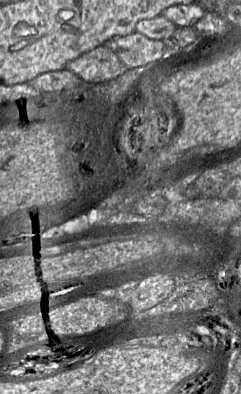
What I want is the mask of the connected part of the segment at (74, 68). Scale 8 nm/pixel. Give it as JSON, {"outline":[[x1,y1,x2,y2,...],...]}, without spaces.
{"outline":[[105,45,68,62,65,69,76,74,86,84,108,82,127,70,118,56]]}

